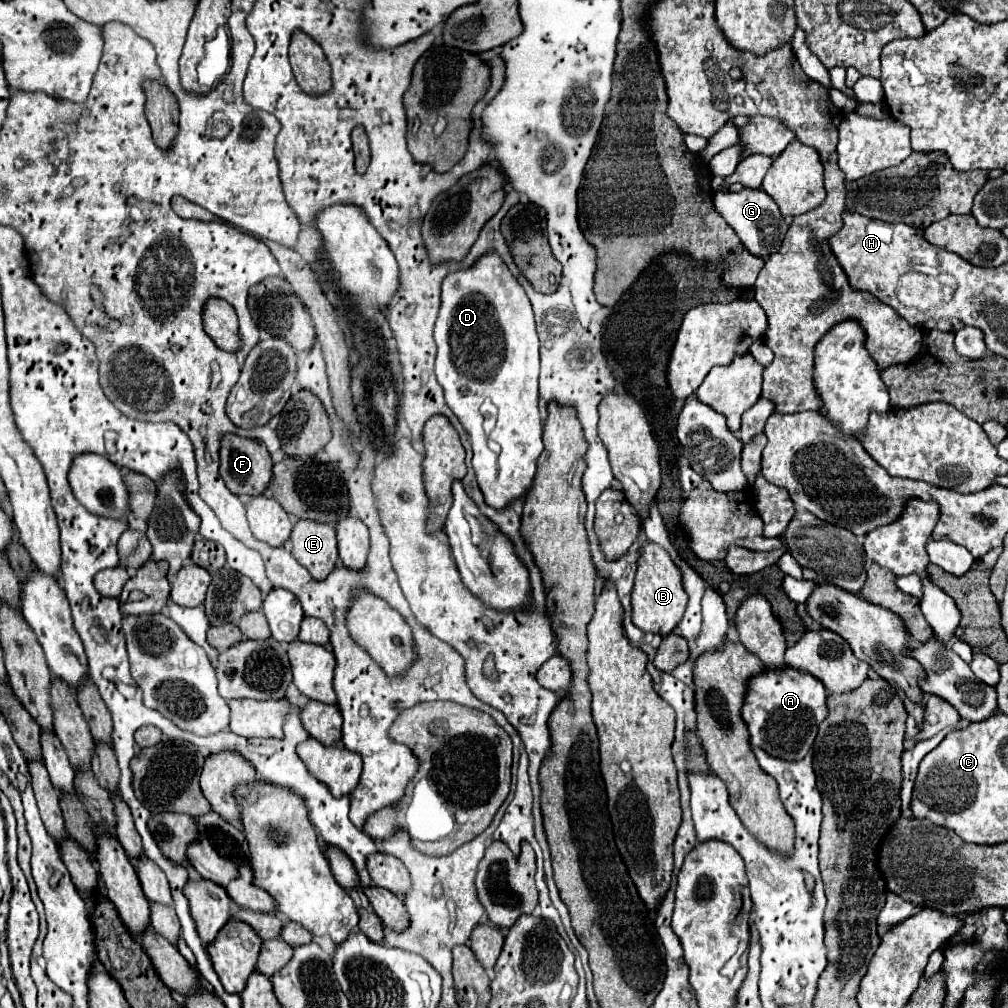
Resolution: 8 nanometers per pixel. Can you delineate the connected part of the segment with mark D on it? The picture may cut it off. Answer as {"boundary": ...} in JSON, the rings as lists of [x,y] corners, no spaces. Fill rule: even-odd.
{"boundary":[[[486,251],[482,257],[476,259],[476,263],[472,263],[468,269],[458,269],[454,273],[448,273],[444,277],[444,283],[442,283],[442,303],[440,303],[440,311],[438,311],[438,319],[436,319],[436,325],[434,325],[434,341],[438,345],[438,355],[436,355],[436,377],[438,377],[438,383],[442,385],[444,389],[444,397],[446,397],[446,403],[448,407],[454,411],[454,415],[460,419],[460,423],[464,425],[464,429],[468,431],[470,435],[470,443],[472,443],[472,467],[476,476],[476,481],[482,493],[484,493],[484,499],[488,505],[492,507],[506,507],[514,497],[522,497],[530,487],[532,487],[533,478],[536,473],[536,461],[542,453],[542,417],[540,417],[540,411],[538,411],[538,371],[540,371],[540,355],[538,355],[538,335],[536,335],[536,325],[534,325],[534,313],[532,313],[532,305],[530,305],[530,299],[526,295],[526,291],[522,289],[522,285],[518,283],[518,279],[510,273],[510,269],[506,267],[506,263],[500,259],[500,255],[496,255],[496,251]],[[490,397],[492,403],[498,407],[498,421],[496,421],[496,427],[492,429],[490,435],[484,433],[484,427],[482,427],[482,413],[478,411],[482,401]]]}

